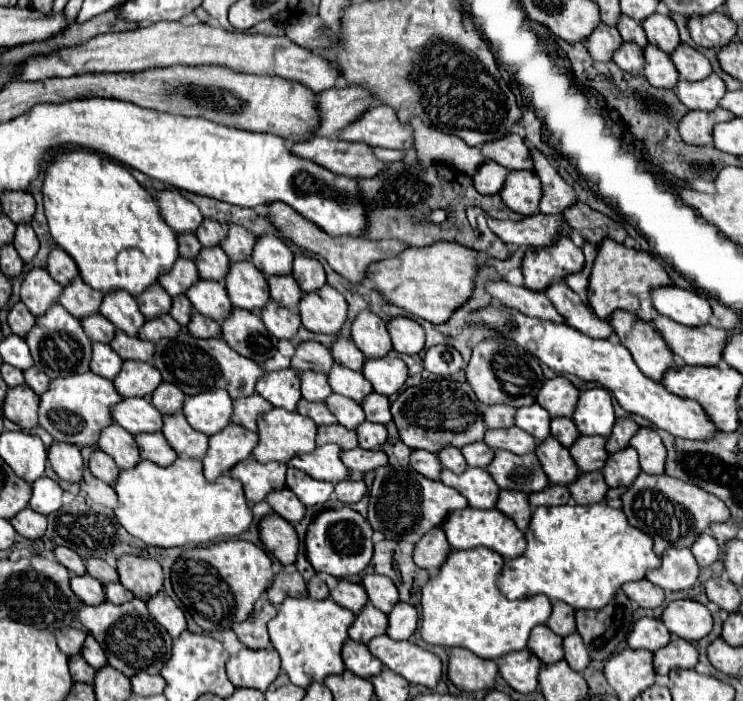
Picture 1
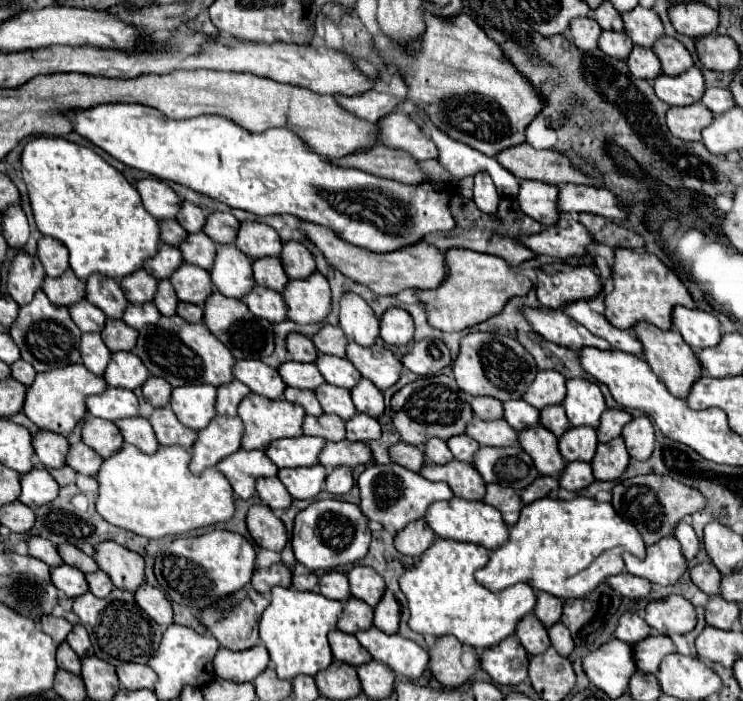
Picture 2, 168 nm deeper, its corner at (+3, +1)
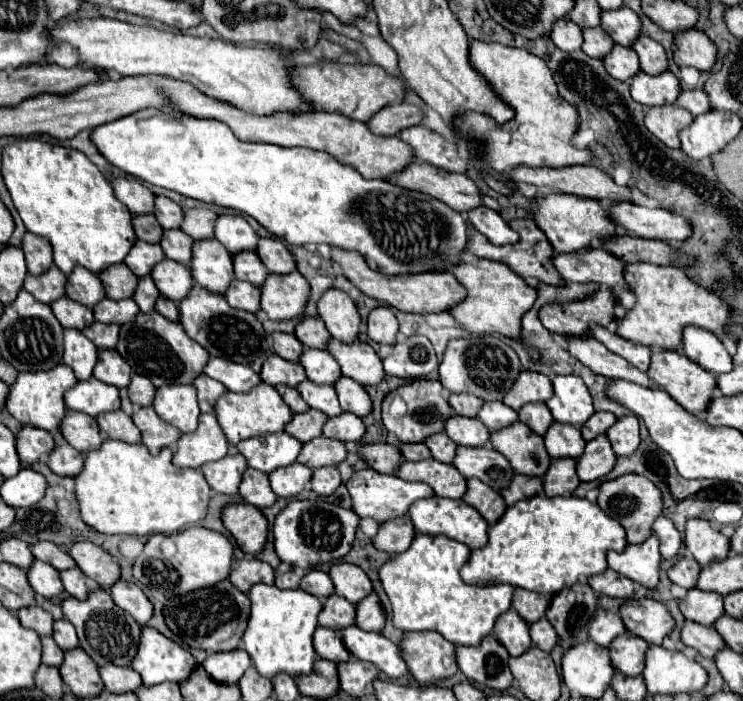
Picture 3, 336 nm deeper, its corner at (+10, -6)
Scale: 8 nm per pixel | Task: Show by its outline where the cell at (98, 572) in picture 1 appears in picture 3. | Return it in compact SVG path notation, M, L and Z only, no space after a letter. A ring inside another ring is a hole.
M38 542L38 544L32 544L30 550L32 550L32 554L34 554L38 560L52 564L52 566L54 566L56 570L60 570L60 572L76 566L76 562L74 562L64 550L60 550L56 544Z

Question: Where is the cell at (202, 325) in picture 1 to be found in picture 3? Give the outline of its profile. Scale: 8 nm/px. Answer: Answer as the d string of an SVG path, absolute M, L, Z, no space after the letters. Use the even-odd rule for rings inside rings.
M160 296L160 298L156 300L154 308L156 308L156 312L160 312L162 316L166 316L168 320L172 320L172 322L178 320L178 308L176 308L176 304L174 304L172 300L166 300L164 296Z

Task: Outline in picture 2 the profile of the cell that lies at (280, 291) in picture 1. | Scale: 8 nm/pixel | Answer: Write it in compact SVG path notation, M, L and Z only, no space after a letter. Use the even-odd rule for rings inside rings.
M265 257L265 259L253 261L253 275L257 285L265 285L267 289L273 289L279 293L289 283L289 277L283 271L283 265L277 257Z

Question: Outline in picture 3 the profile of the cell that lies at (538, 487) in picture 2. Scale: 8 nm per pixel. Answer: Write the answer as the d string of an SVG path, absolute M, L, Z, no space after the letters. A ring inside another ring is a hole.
M516 474L514 480L510 482L510 486L504 488L500 494L502 494L504 502L506 502L508 506L512 506L512 504L516 504L518 500L526 500L526 498L530 498L530 496L542 494L542 478Z

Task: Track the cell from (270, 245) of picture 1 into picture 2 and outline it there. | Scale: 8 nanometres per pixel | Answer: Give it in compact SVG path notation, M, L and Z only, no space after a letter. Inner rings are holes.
M241 223L237 233L237 247L251 259L279 257L283 243L277 231L263 223Z

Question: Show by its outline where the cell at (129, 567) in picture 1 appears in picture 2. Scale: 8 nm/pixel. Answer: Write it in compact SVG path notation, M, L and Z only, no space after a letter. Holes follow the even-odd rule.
M113 541L99 543L95 551L97 565L111 577L115 587L135 591L145 583L145 559L139 553L129 551Z

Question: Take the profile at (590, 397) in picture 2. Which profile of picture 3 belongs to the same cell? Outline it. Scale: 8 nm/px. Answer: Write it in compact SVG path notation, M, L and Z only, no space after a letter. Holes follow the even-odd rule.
M556 376L552 378L554 396L546 402L554 420L582 426L592 414L592 398L580 376Z

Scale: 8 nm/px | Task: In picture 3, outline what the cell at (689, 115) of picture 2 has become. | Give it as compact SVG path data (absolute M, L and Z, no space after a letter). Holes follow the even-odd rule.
M664 104L664 106L650 106L644 114L646 128L666 146L680 148L678 132L692 122L692 114L686 112L678 104Z

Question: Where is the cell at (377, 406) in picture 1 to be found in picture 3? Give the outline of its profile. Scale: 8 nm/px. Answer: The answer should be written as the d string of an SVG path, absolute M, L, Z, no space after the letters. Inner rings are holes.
M346 376L338 378L334 388L336 388L342 410L352 412L356 416L366 416L372 410L372 402L370 402L370 396L366 394L364 386L354 382L352 378L346 378Z

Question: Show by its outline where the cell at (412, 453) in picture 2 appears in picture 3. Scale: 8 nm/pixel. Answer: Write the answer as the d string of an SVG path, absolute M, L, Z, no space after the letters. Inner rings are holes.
M358 444L362 460L380 474L396 474L396 468L402 460L400 448L392 444Z

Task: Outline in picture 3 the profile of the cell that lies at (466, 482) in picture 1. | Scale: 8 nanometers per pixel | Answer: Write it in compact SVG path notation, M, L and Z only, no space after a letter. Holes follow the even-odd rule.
M434 458L422 462L402 460L396 476L410 482L424 482L438 496L446 496L446 498L462 498L466 492L466 478L452 464L444 464Z

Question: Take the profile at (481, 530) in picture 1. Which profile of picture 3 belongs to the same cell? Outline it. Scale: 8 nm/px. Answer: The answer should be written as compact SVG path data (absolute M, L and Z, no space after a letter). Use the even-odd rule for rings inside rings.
M440 496L422 498L422 500L416 500L410 506L408 516L410 516L410 520L412 520L412 524L418 532L430 534L430 536L444 534L444 536L448 536L456 542L466 544L470 550L482 548L488 542L488 524L486 524L486 520L482 520L478 510L468 506L464 500L452 500L452 498L440 498Z

